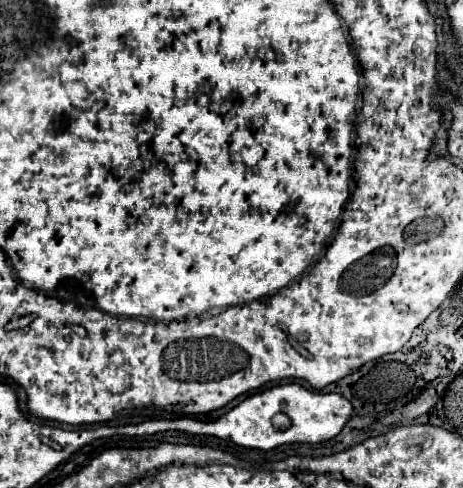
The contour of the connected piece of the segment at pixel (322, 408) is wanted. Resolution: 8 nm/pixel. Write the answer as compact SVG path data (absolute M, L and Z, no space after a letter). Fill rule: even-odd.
M285 383L285 385L275 385L265 391L259 391L247 399L243 399L237 407L227 411L225 415L218 419L207 422L192 417L182 417L177 421L163 421L159 419L159 429L157 431L180 431L181 433L191 433L191 435L213 435L219 439L231 439L233 443L249 449L259 449L259 451L269 451L279 445L287 443L321 443L327 439L333 439L347 419L351 417L353 407L351 403L337 395L337 393L313 393L297 383ZM275 413L285 413L291 417L291 427L287 431L275 431L271 425L271 417Z

